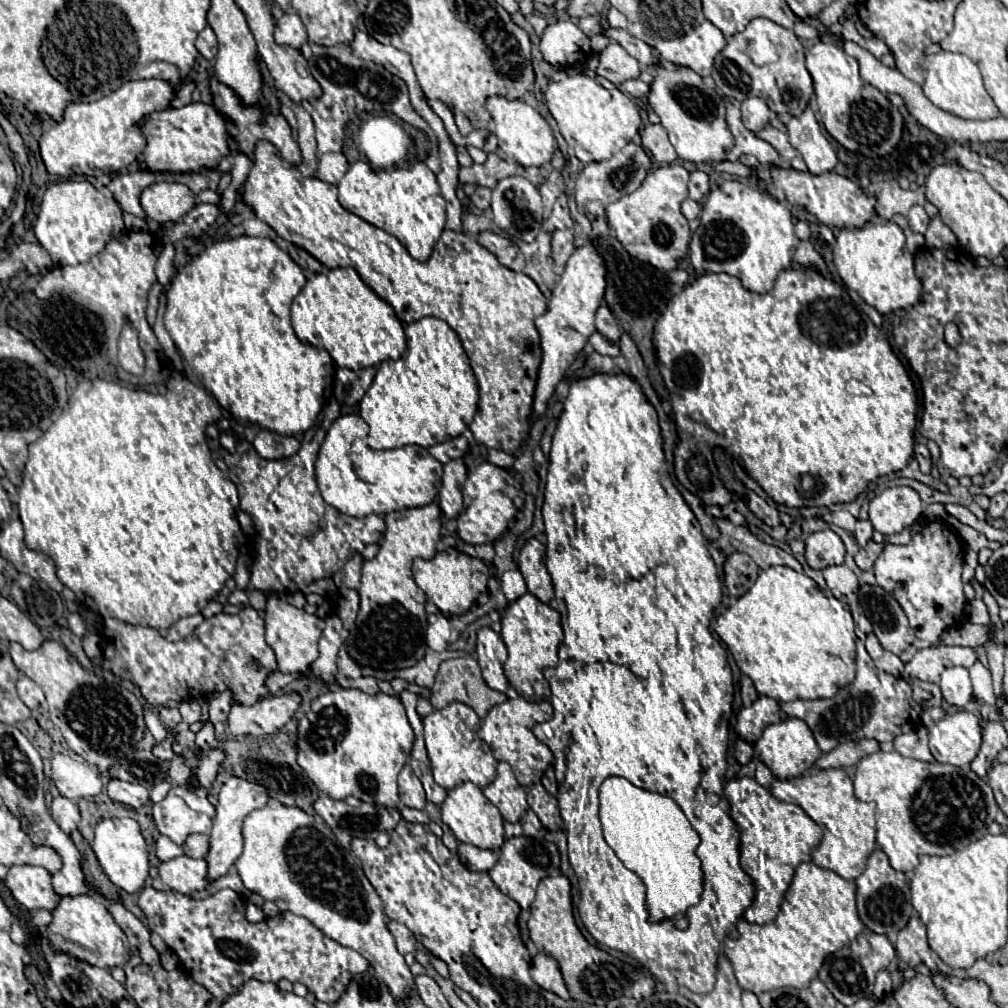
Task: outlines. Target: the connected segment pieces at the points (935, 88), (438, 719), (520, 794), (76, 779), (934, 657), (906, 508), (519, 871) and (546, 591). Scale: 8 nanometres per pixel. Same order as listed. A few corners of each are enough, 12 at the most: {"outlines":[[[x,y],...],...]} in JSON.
{"outlines":[[[968,56],[924,58],[934,106],[964,120],[1000,116]],[[452,702],[422,718],[436,784],[488,784],[472,708]],[[498,764],[496,780],[482,792],[506,822],[528,810],[526,790],[510,764]],[[66,754],[52,758],[52,780],[70,800],[98,796],[100,774]],[[970,647],[916,648],[904,678],[940,682],[950,666],[968,668]],[[908,486],[870,500],[874,530],[886,536],[920,518],[922,500]],[[508,838],[488,874],[526,910],[538,882],[560,874],[552,842]],[[530,538],[518,570],[528,592],[548,604],[554,588],[544,564],[544,544]]]}

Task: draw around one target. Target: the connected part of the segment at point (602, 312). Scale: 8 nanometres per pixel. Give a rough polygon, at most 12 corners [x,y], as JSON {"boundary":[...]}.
{"boundary":[[606,304],[596,310],[596,330],[618,342],[620,328]]}

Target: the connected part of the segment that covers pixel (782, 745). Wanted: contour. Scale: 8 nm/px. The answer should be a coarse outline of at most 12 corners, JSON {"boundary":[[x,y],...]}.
{"boundary":[[800,718],[766,726],[754,748],[776,778],[822,754]]}

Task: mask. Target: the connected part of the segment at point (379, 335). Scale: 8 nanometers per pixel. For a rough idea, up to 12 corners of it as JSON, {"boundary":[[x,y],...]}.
{"boundary":[[354,268],[292,304],[302,344],[354,372],[406,350],[394,308]]}

